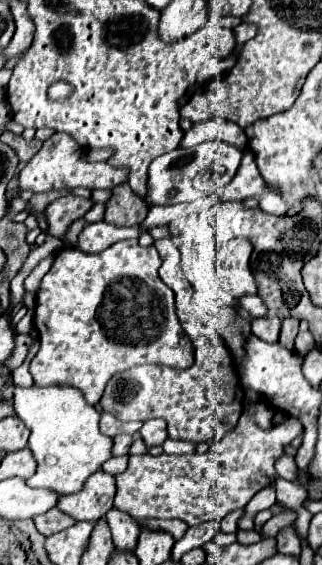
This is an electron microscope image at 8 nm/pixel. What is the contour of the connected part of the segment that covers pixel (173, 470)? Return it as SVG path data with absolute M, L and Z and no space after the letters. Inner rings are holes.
M243 410L239 424L223 440L211 444L205 454L191 456L129 456L129 468L117 478L115 508L131 514L135 520L143 518L179 518L187 526L203 522L221 522L229 512L241 510L263 488L277 480L275 462L285 454L285 446L303 434L297 418L263 430L251 414Z

